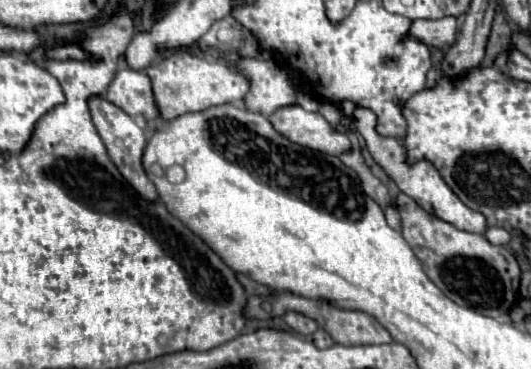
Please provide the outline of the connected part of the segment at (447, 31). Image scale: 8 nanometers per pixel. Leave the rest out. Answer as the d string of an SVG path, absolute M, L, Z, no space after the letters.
M447 16L439 20L415 20L409 36L417 38L429 46L437 46L441 50L447 50L457 40L457 18Z

